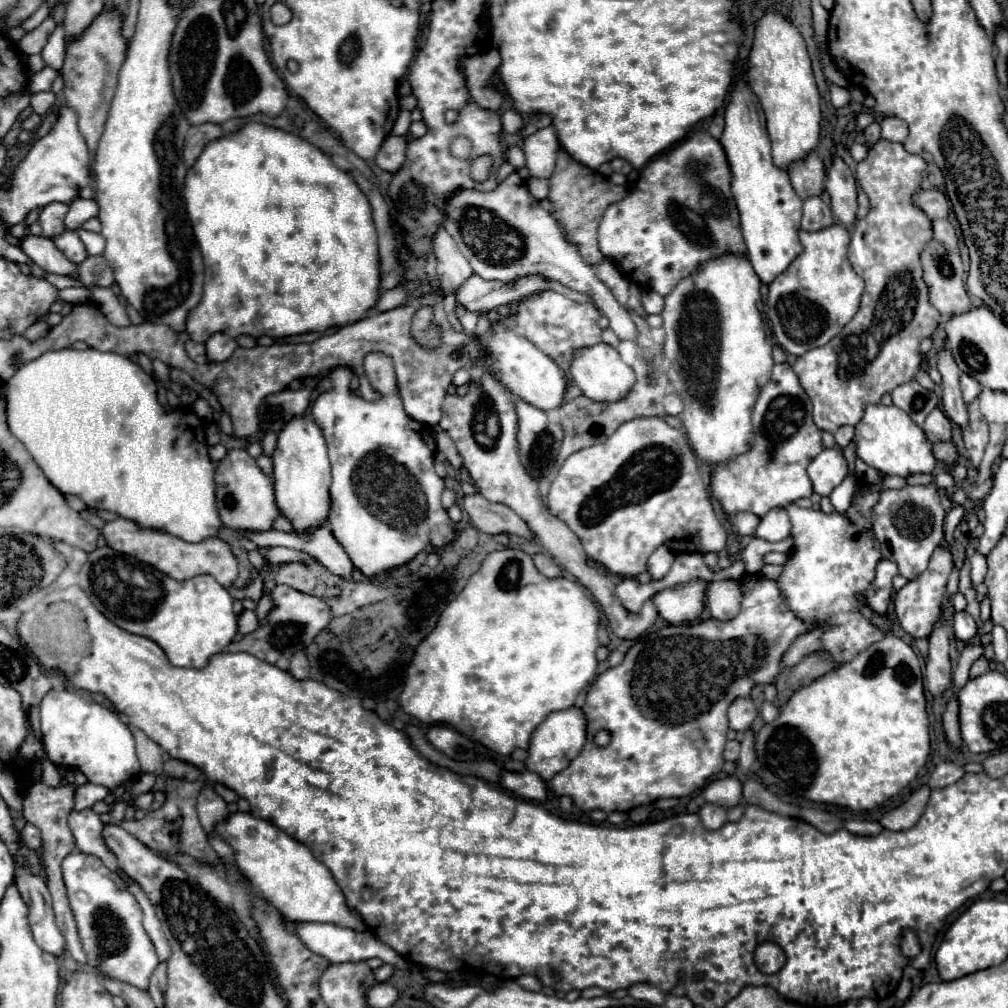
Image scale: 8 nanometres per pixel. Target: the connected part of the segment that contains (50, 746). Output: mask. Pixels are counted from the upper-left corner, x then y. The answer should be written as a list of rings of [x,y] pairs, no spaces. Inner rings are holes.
[[[51,690],[41,700],[41,730],[49,760],[83,772],[91,784],[115,790],[119,784],[137,776],[139,762],[133,734],[113,710],[101,704],[87,704],[69,690]]]

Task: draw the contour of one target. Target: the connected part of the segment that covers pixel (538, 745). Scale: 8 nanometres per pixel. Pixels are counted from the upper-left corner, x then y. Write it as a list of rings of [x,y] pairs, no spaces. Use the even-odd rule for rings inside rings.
[[[575,706],[561,710],[561,712],[553,712],[545,718],[545,722],[541,722],[529,742],[529,758],[525,760],[525,768],[535,772],[537,776],[541,776],[541,780],[549,782],[557,772],[561,772],[561,768],[567,768],[571,764],[571,760],[581,752],[583,744],[585,744],[585,728],[587,728],[587,718],[583,716],[583,712]]]

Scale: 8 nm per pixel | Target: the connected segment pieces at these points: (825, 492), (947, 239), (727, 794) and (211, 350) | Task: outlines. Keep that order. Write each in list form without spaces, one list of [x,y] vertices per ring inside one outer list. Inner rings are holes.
[[[823,448],[823,452],[809,464],[807,472],[815,492],[821,496],[829,496],[831,490],[843,482],[849,466],[839,448]]]
[[[933,220],[933,232],[937,242],[945,244],[945,248],[949,248],[951,252],[959,252],[959,236],[947,220]]]
[[[727,776],[721,780],[713,780],[705,790],[703,796],[707,802],[717,804],[721,808],[735,808],[743,800],[743,784],[735,776]]]
[[[213,334],[205,342],[205,346],[207,346],[207,358],[209,358],[209,362],[223,362],[223,360],[227,360],[235,352],[237,342],[233,338],[225,336],[225,334]]]

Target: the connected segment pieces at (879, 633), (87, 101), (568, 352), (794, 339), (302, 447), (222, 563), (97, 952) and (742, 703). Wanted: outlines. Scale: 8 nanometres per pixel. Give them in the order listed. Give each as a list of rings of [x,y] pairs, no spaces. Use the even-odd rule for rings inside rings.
[[[883,478],[871,482],[867,492],[853,494],[851,508],[845,514],[825,514],[821,510],[799,508],[797,504],[787,506],[793,524],[793,550],[777,584],[793,614],[823,632],[819,652],[833,656],[837,666],[847,664],[887,636],[887,632],[861,614],[857,600],[857,594],[865,596],[869,584],[875,580],[875,568],[881,560],[881,548],[873,534],[873,506],[881,494],[881,480]]]
[[[101,12],[93,24],[69,44],[65,54],[65,64],[61,68],[61,76],[65,80],[65,104],[79,112],[79,130],[89,146],[89,152],[97,150],[109,104],[113,100],[113,92],[117,86],[117,74],[125,60],[127,44],[121,38],[123,16],[117,12]]]
[[[545,290],[539,294],[533,294],[525,300],[519,302],[517,312],[515,312],[515,320],[517,326],[521,328],[523,336],[527,340],[531,340],[537,348],[541,348],[541,352],[545,352],[547,356],[551,356],[557,366],[565,372],[567,380],[569,380],[569,390],[573,388],[573,380],[569,376],[569,364],[573,360],[573,352],[577,348],[589,348],[593,344],[601,342],[601,328],[599,328],[599,318],[601,312],[595,308],[595,304],[581,304],[575,300],[569,300],[567,296],[553,292],[553,290]]]
[[[833,224],[819,232],[805,232],[799,230],[799,242],[803,246],[801,254],[789,264],[789,268],[779,274],[769,284],[769,298],[765,306],[765,318],[779,342],[779,346],[793,356],[803,356],[805,352],[825,346],[833,336],[837,336],[843,326],[857,314],[861,294],[863,294],[863,280],[857,276],[847,260],[847,246],[849,246],[849,230],[841,224]]]
[[[307,416],[293,418],[277,436],[277,448],[273,452],[273,490],[277,508],[285,516],[293,532],[305,534],[317,524],[325,524],[329,516],[329,484],[331,468],[327,458],[327,446],[321,428]]]
[[[125,518],[107,522],[103,528],[103,536],[113,550],[133,556],[145,564],[151,564],[153,568],[171,576],[173,580],[189,580],[199,574],[211,574],[223,588],[229,588],[237,580],[239,570],[237,570],[237,560],[231,552],[231,546],[217,536],[205,538],[199,544],[193,544],[193,542],[185,542],[185,540],[181,540],[173,534],[161,532],[161,530],[141,528],[133,520],[125,520]]]
[[[73,852],[63,860],[63,880],[89,966],[99,970],[101,976],[147,990],[159,958],[141,924],[141,908],[137,908],[129,888],[125,884],[119,886],[117,874],[105,868],[97,856],[83,852]]]
[[[737,698],[729,706],[727,716],[729,716],[729,726],[733,730],[743,732],[753,724],[753,720],[757,716],[757,710],[755,710],[755,704],[753,704],[751,698]]]

